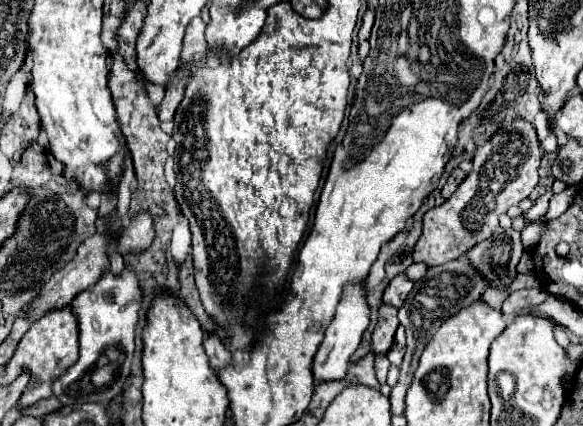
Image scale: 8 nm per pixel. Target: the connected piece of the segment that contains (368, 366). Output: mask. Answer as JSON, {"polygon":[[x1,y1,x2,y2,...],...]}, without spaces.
{"polygon":[[368,354,366,358,362,358,360,362,354,364,354,374,348,374,344,378,348,384,364,384,364,386,370,386,374,390,380,390,380,384,374,376,374,360,372,360,372,354]]}

